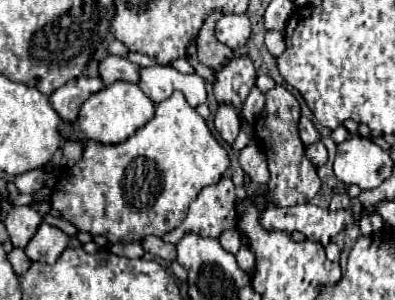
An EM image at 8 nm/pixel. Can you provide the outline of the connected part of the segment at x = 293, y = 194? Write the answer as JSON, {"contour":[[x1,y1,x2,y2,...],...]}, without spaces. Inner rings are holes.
{"contour":[[275,85,271,91,265,93,265,109,257,125,259,147,263,149,269,165,269,183,267,191,277,207,291,207,297,203,309,203,321,189,321,179,317,175,317,167,305,157,305,145,297,135,297,121,299,121,299,103,297,99,283,87]]}

